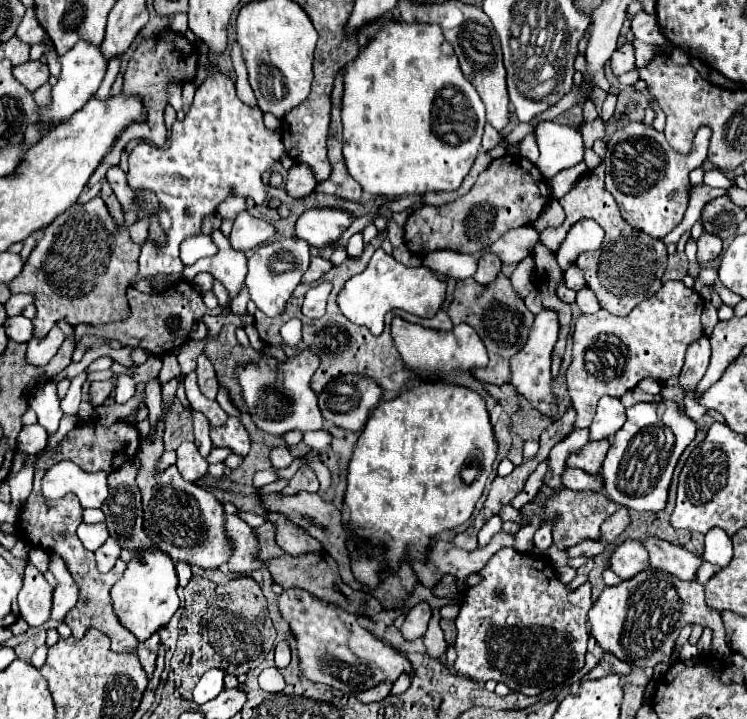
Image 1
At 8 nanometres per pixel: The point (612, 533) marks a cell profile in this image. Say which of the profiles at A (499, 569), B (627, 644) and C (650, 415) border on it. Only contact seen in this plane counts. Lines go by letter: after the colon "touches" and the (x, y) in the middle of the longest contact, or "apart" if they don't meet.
A: apart
B: apart
C: touches (624, 506)

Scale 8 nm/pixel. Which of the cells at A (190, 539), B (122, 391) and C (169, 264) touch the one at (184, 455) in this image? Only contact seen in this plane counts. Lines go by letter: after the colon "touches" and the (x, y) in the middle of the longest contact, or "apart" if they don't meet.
A: touches (183, 478)
B: apart
C: apart

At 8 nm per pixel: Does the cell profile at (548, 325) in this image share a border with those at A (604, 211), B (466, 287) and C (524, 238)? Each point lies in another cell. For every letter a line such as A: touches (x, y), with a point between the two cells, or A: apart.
A: apart
B: touches (519, 350)
C: apart

